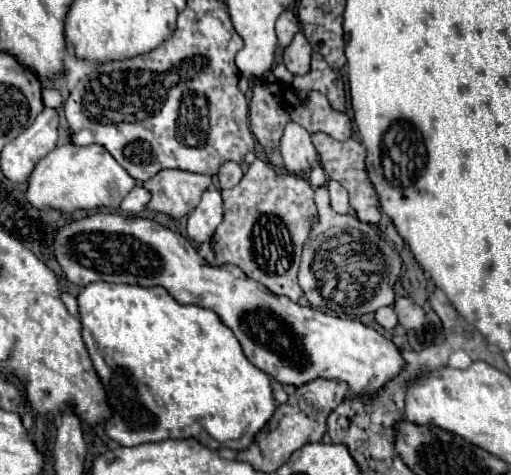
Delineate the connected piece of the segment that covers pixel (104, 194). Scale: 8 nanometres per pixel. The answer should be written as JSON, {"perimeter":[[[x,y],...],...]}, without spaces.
{"perimeter":[[[66,142],[46,154],[34,168],[28,180],[26,198],[34,208],[56,208],[60,212],[92,210],[92,208],[118,208],[122,198],[136,186],[136,180],[100,146],[76,146]]]}

